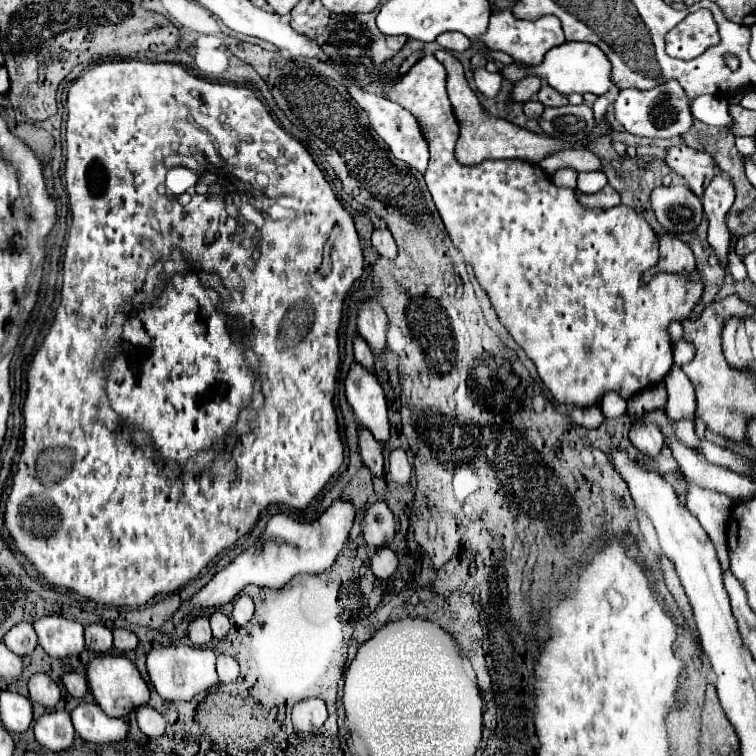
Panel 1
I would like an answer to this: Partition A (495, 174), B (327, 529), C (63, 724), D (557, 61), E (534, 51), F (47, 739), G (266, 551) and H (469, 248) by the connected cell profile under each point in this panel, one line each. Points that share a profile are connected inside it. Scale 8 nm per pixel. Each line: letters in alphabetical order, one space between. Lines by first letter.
A H
B G
C F
D
E

